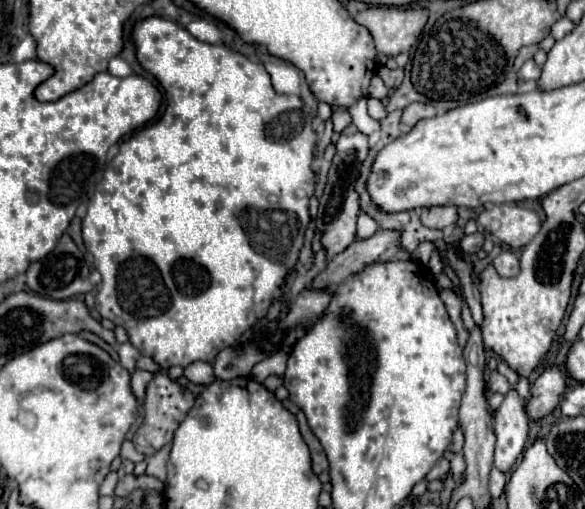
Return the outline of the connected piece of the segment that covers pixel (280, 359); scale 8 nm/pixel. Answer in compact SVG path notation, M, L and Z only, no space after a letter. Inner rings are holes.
M277 351L276 355L260 361L260 365L256 365L256 369L252 369L252 379L256 379L258 383L264 383L264 379L270 375L282 377L286 371L288 356L289 354L285 351Z

